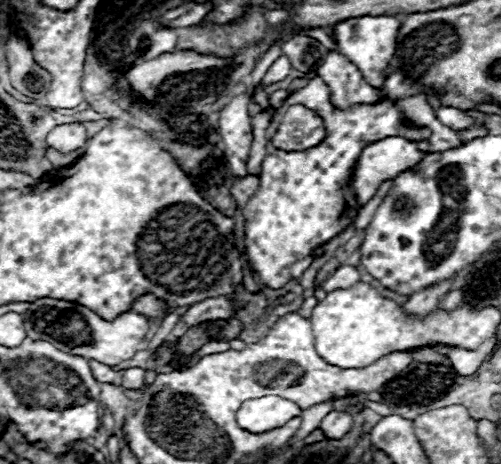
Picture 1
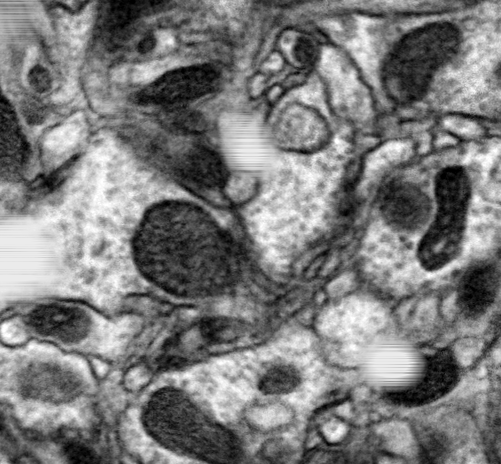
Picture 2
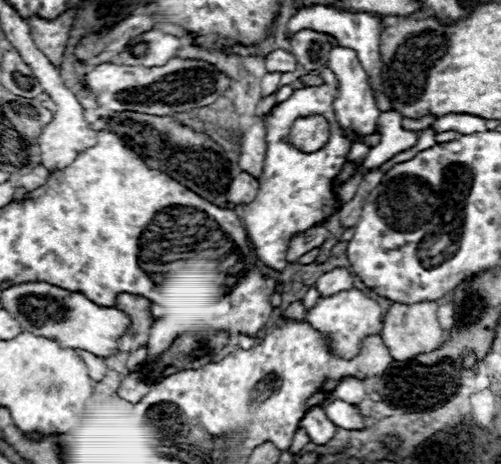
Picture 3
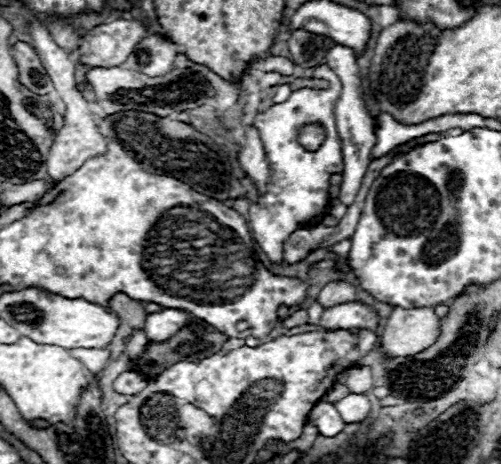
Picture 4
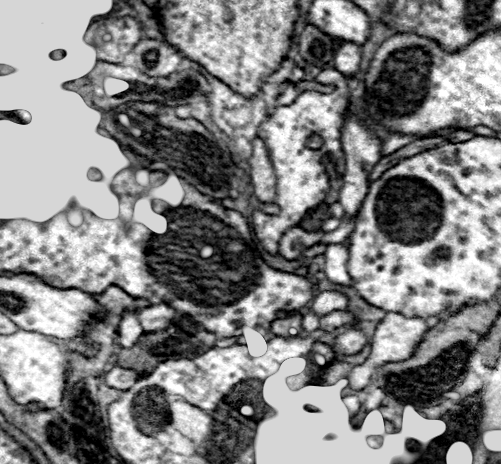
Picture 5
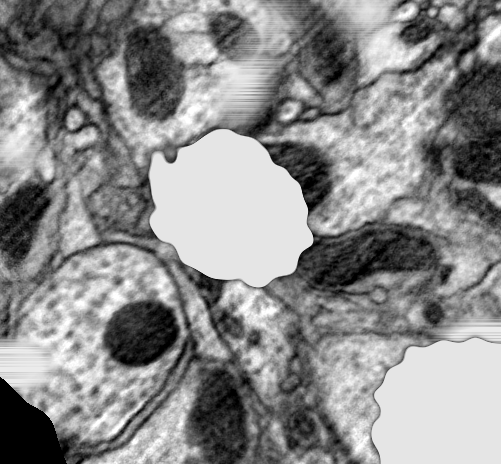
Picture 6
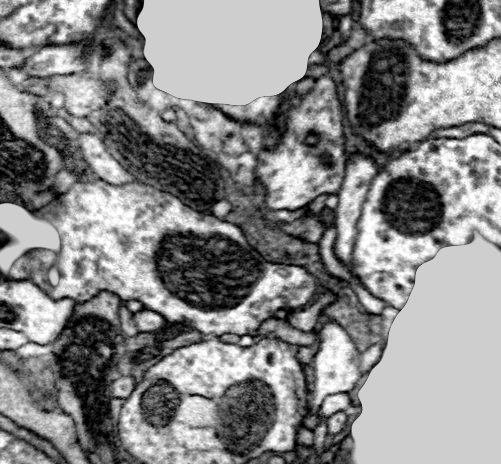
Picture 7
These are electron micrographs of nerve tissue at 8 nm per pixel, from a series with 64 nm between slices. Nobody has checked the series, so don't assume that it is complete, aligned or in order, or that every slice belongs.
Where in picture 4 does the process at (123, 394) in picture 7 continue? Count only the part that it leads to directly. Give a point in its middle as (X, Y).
(130, 383)

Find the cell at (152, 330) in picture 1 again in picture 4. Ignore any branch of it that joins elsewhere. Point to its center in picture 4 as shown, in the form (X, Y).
(131, 314)

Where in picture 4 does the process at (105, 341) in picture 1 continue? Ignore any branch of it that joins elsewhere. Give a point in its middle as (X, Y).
(72, 323)

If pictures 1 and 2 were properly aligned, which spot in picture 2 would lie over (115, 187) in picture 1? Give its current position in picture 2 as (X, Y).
(107, 188)

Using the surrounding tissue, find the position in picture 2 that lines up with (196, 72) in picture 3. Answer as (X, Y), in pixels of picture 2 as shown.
(192, 73)

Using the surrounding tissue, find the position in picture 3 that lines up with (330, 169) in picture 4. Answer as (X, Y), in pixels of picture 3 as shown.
(329, 169)

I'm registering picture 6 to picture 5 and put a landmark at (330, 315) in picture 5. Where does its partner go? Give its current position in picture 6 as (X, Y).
(140, 212)

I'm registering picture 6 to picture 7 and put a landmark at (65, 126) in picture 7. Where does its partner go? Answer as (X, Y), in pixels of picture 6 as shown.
(461, 217)

